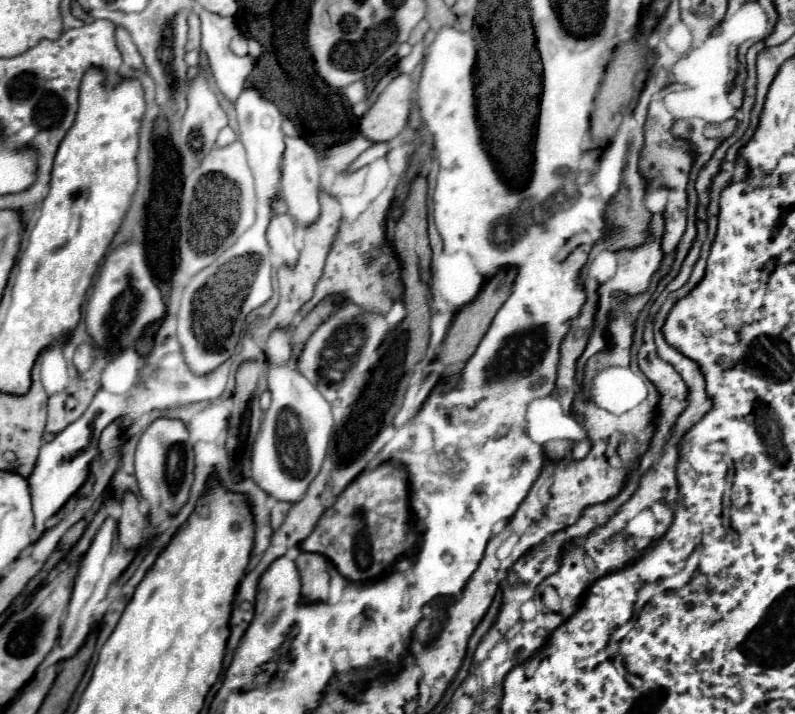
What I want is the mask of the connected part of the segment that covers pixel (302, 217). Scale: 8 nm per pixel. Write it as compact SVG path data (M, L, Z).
M286 137L286 149L282 155L282 179L280 179L280 189L282 195L288 203L290 215L300 223L300 225L310 225L318 213L320 213L320 205L318 205L318 181L320 181L320 151L316 147L312 147L306 139L302 137Z

